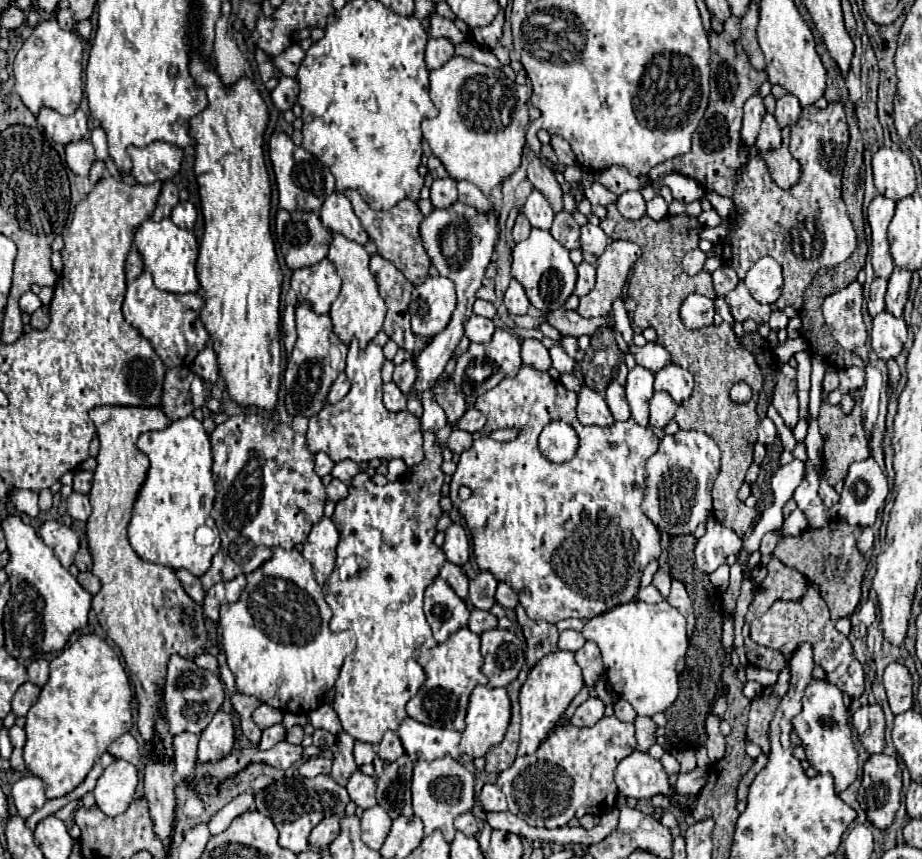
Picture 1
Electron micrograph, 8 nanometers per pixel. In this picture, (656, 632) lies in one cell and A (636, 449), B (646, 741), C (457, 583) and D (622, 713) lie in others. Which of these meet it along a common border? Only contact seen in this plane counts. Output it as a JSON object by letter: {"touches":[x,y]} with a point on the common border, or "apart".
{"A":{"touches":[610,609]},"B":{"touches":[644,715]},"C":"apart","D":{"touches":[629,703]}}

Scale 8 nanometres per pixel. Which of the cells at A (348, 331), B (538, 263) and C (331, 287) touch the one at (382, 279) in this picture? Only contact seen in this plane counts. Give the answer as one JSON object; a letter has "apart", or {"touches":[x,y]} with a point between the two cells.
{"A":{"touches":[378,291]},"B":"apart","C":"apart"}

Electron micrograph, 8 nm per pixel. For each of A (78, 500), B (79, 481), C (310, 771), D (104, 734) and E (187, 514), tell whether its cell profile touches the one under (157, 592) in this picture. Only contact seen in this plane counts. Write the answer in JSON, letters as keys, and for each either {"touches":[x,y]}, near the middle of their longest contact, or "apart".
{"A":{"touches":[91,507]},"B":{"touches":[92,483]},"C":"apart","D":{"touches":[122,662]},"E":{"touches":[138,494]}}

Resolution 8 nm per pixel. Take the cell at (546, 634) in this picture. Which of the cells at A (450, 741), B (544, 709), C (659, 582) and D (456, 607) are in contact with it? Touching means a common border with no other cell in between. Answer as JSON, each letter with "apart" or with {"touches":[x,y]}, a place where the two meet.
{"A":"apart","B":{"touches":[543,657]},"C":"apart","D":"apart"}

